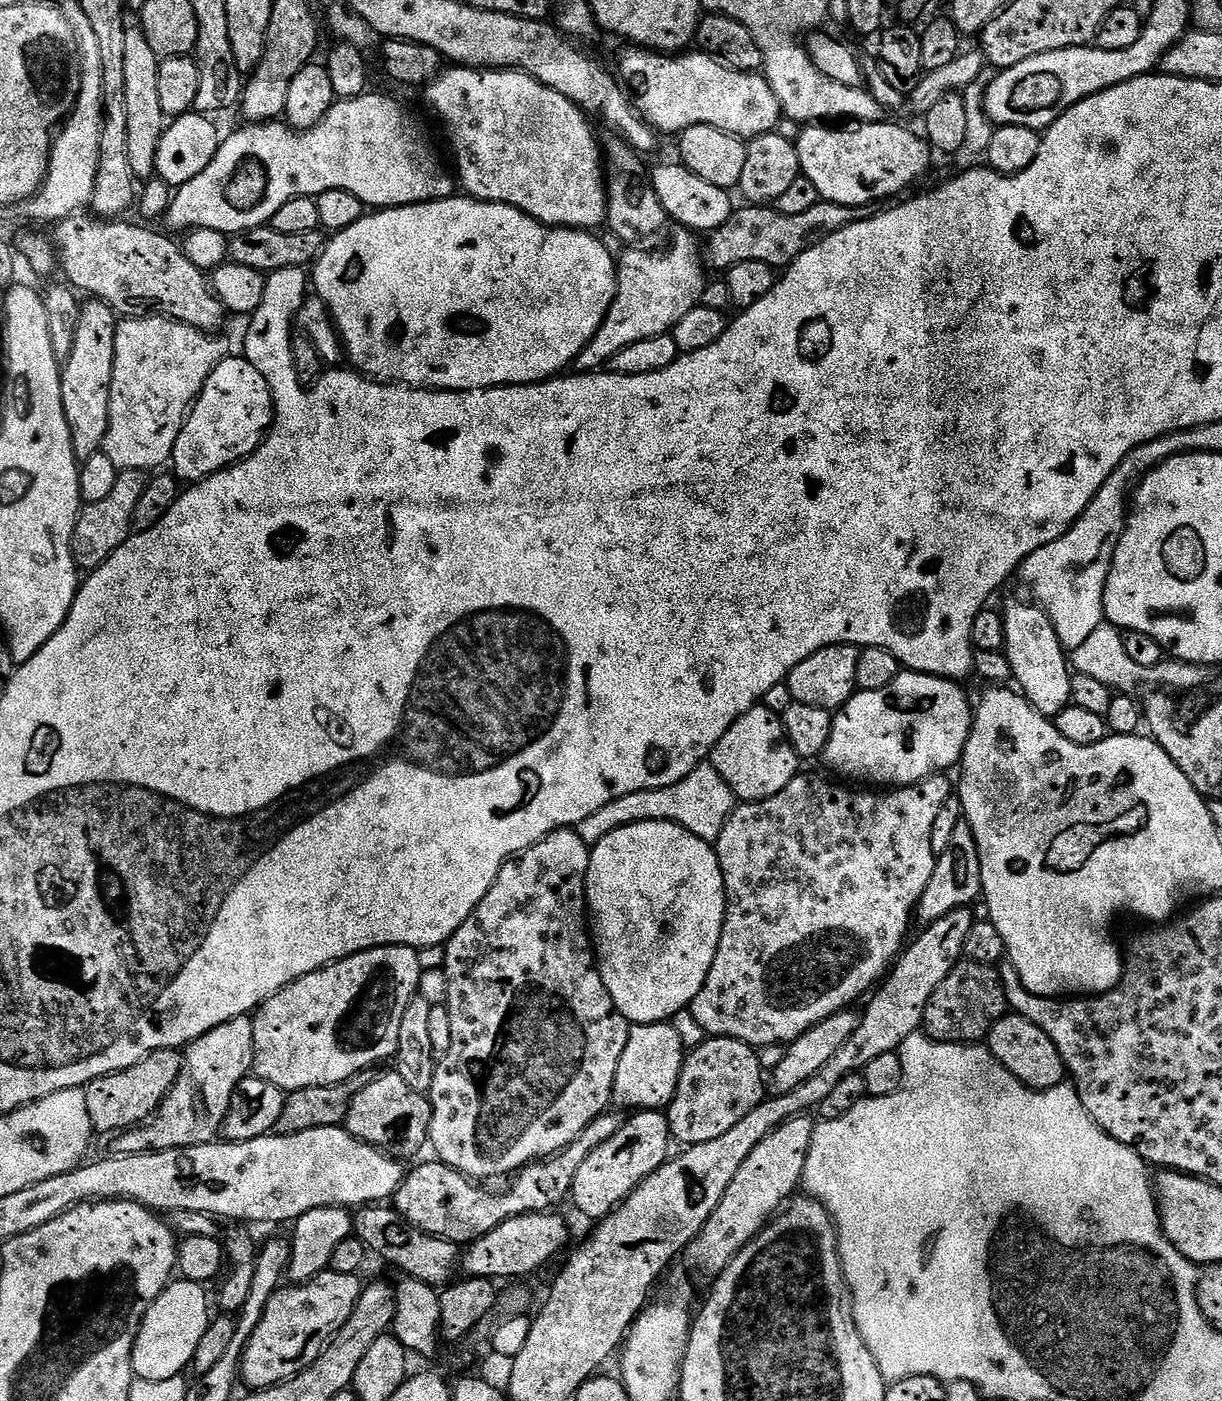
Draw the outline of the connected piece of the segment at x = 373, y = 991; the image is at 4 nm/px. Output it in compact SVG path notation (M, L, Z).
M399 944L368 948L298 978L265 1000L252 1016L255 1075L290 1093L310 1086L340 1084L354 1074L371 1069L371 1064L387 1056L388 1059L395 1057L402 1014L406 1014L406 1006L410 1006L413 996L417 995L420 979L417 949Z

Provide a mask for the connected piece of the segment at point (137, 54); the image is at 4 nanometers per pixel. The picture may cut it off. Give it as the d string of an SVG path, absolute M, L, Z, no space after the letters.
M129 22L126 26L126 43L124 49L124 69L126 73L126 147L130 149L130 170L137 181L151 181L156 171L156 154L158 142L166 127L166 117L158 95L158 70L161 57L154 54L150 42L146 42L146 34L140 29L139 23Z

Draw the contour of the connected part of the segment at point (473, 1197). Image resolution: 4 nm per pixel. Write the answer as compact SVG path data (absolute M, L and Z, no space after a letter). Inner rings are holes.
M619 1111L602 1113L586 1126L586 1130L582 1130L580 1137L569 1148L563 1148L555 1156L521 1168L511 1177L512 1185L508 1192L501 1196L496 1192L487 1192L484 1189L487 1187L477 1186L448 1164L420 1164L413 1172L411 1169L398 1186L394 1207L402 1214L402 1218L408 1220L411 1227L435 1236L437 1240L449 1240L454 1245L467 1246L479 1236L490 1234L494 1226L510 1218L559 1209L559 1204L569 1199L578 1166L582 1166L582 1162L586 1162L586 1158L590 1158L590 1154L594 1154L594 1150L598 1150L602 1142L610 1142L610 1138L618 1134L624 1121L625 1117Z

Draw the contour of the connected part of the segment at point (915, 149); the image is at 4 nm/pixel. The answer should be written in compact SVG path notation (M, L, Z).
M877 122L861 123L859 126L844 126L831 132L828 126L808 126L803 129L794 143L798 150L798 162L801 173L814 182L821 201L829 204L841 204L847 208L863 208L875 205L875 200L884 200L887 196L896 196L904 192L928 168L930 148L921 137L916 137L908 128L900 124Z

